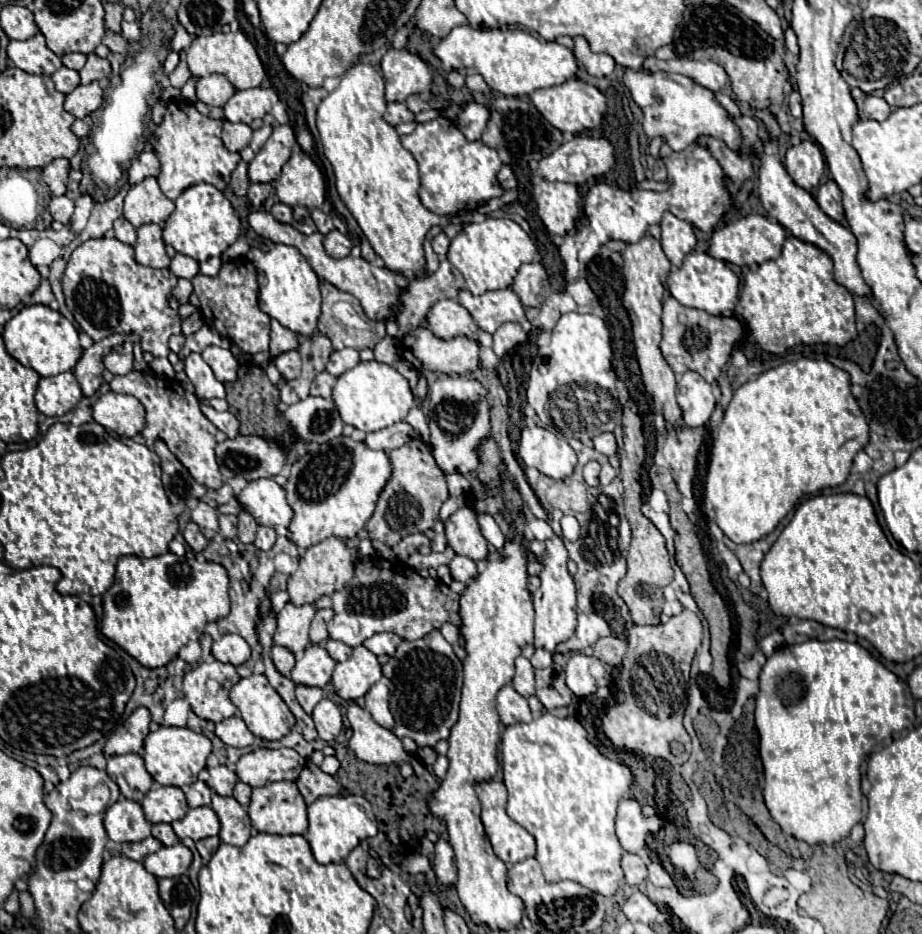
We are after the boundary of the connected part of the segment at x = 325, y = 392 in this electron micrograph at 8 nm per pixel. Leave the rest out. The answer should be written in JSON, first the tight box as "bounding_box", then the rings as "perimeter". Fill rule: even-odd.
{"bounding_box":[310,372,336,398],"perimeter":[[[322,372],[322,374],[318,374],[318,376],[314,378],[314,382],[312,382],[312,388],[310,388],[310,394],[312,394],[312,396],[330,398],[330,390],[332,390],[334,382],[336,382],[336,378],[334,378],[332,374],[328,374],[328,372]]]}

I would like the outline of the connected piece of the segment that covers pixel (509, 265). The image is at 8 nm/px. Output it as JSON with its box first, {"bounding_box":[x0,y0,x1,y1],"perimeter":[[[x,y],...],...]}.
{"bounding_box":[448,218,536,296],"perimeter":[[[486,218],[480,224],[464,226],[450,242],[448,260],[456,266],[466,282],[466,288],[480,296],[488,290],[504,290],[512,286],[512,280],[522,264],[532,262],[536,256],[536,244],[532,238],[510,218]]]}

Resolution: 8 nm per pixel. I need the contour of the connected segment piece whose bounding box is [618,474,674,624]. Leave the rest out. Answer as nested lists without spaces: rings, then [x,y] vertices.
[[[622,474],[624,480],[624,506],[626,506],[626,518],[630,522],[632,528],[632,544],[626,556],[628,562],[628,572],[626,576],[618,582],[618,594],[622,596],[622,600],[626,602],[632,622],[634,624],[658,624],[660,622],[660,612],[662,612],[662,604],[664,604],[664,596],[662,596],[662,588],[668,586],[672,582],[672,568],[668,562],[668,552],[666,552],[666,542],[662,538],[662,534],[656,530],[656,526],[640,512],[642,506],[642,498],[640,498],[640,484],[636,478],[632,478],[630,474]]]

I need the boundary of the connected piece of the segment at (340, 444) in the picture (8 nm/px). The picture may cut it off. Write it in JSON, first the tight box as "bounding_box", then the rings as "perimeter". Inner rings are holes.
{"bounding_box":[284,436,392,548],"perimeter":[[[338,436],[324,446],[308,448],[308,452],[292,464],[290,478],[284,486],[286,500],[288,500],[290,508],[294,510],[294,518],[288,526],[290,542],[294,542],[298,548],[310,548],[330,536],[336,536],[342,540],[356,538],[356,534],[364,528],[366,520],[372,516],[378,494],[382,492],[390,474],[392,474],[392,468],[390,468],[390,460],[388,460],[386,452],[370,450],[370,448],[366,448],[364,442],[356,442],[346,436]]]}

